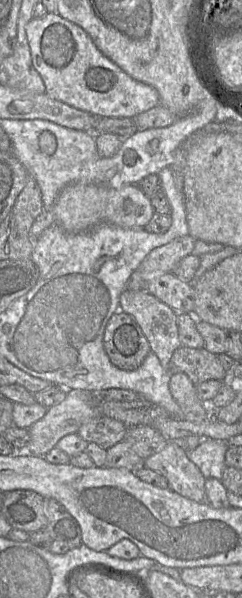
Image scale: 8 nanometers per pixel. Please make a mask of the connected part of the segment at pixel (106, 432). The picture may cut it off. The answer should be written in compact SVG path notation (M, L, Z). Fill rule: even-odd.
M98 416L83 424L77 434L88 443L95 443L107 450L123 441L128 427L106 416Z

